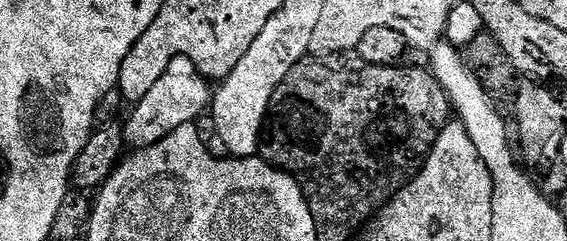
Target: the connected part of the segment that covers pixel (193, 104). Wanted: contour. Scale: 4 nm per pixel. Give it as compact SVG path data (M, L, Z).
M184 55L174 57L166 73L158 77L154 89L150 89L150 93L146 93L146 97L142 97L142 101L131 108L132 116L129 117L128 123L123 124L125 140L136 149L149 147L174 133L174 129L187 123L195 124L196 120L209 110L214 98L213 88L208 87L211 87L209 80L201 75L194 61Z

